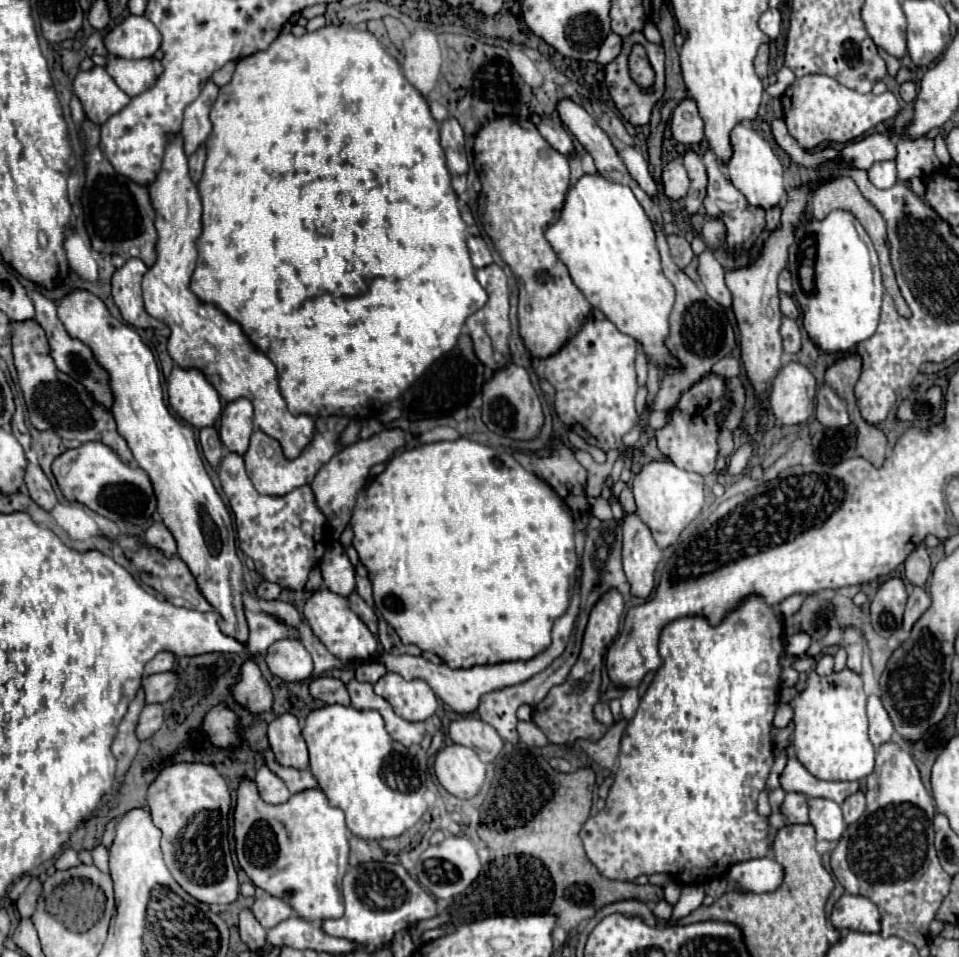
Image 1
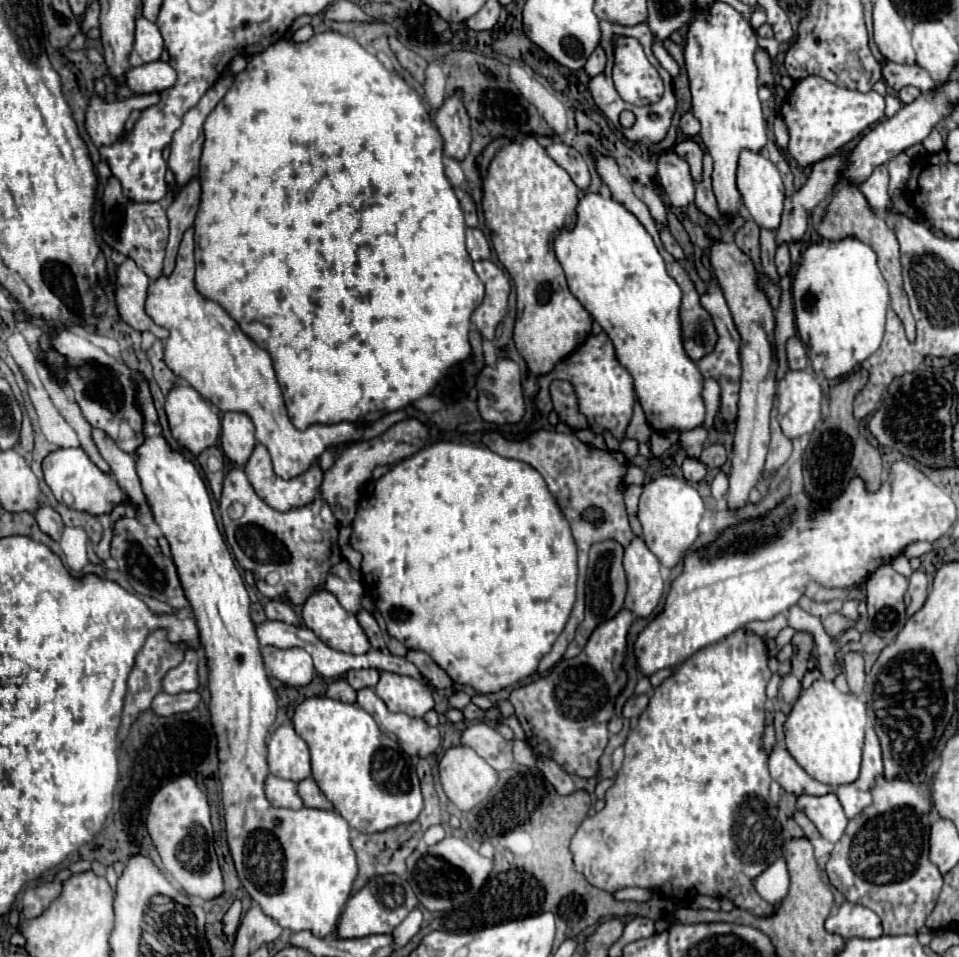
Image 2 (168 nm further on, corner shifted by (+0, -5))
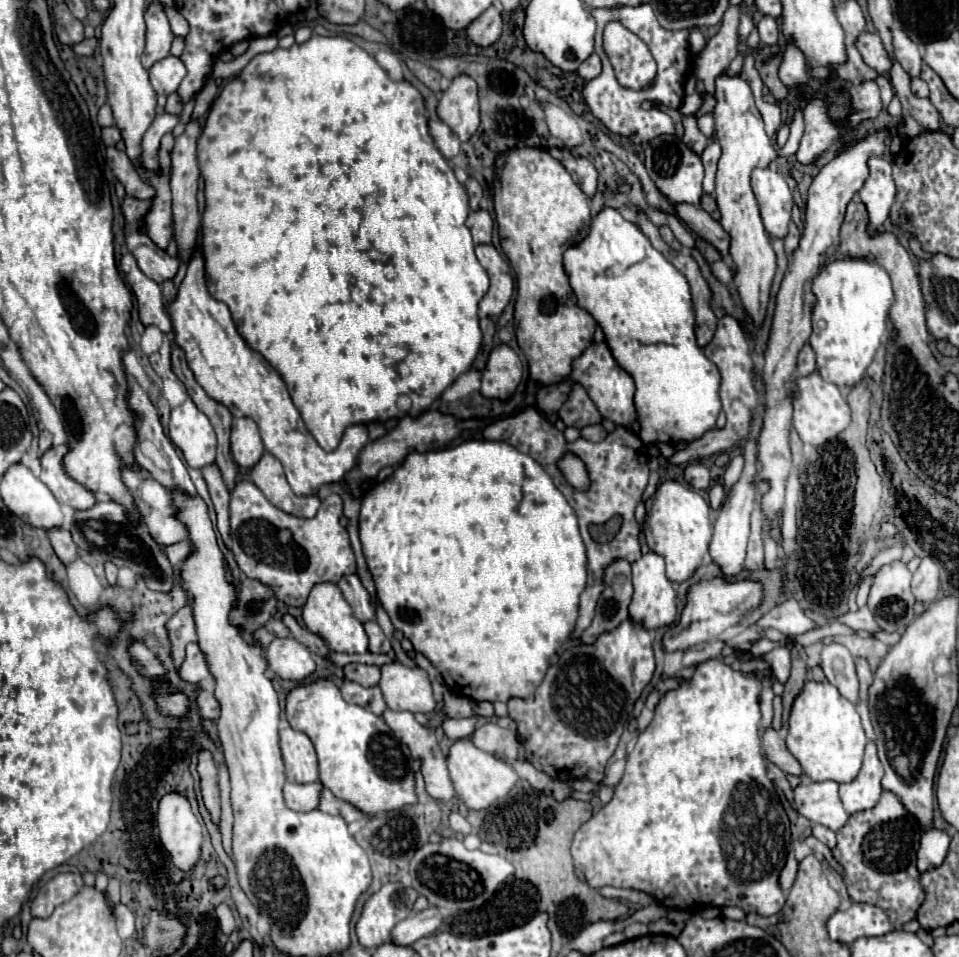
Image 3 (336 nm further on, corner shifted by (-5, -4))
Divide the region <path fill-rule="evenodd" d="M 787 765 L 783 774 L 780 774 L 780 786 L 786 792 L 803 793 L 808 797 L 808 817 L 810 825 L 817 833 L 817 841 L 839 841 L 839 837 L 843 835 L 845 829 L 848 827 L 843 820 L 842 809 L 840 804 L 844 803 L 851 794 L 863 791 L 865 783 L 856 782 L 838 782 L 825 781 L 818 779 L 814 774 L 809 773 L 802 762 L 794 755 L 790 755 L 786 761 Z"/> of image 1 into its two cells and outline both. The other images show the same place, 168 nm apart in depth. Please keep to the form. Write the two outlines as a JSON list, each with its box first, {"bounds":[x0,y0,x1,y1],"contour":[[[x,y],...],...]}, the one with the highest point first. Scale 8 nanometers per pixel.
[{"bounds":[780,755,865,804],"contour":[[[790,755],[783,774],[780,774],[780,786],[786,792],[803,793],[808,798],[824,798],[842,804],[851,794],[863,791],[865,783],[825,781],[809,773],[802,762]]]},{"bounds":[808,798,848,841],"contour":[[[808,798],[808,817],[817,833],[817,841],[839,841],[848,827],[840,804],[831,799]]]}]

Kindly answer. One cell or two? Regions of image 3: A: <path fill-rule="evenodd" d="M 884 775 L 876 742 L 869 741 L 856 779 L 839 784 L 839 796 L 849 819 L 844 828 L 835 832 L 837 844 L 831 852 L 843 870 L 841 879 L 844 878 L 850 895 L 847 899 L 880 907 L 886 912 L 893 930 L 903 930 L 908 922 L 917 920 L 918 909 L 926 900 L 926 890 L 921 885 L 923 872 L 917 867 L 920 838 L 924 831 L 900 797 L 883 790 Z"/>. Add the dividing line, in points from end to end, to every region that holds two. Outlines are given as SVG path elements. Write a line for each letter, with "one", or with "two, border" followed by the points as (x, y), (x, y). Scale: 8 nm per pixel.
A: two, border (883, 790), (876, 804), (870, 808), (849, 814)

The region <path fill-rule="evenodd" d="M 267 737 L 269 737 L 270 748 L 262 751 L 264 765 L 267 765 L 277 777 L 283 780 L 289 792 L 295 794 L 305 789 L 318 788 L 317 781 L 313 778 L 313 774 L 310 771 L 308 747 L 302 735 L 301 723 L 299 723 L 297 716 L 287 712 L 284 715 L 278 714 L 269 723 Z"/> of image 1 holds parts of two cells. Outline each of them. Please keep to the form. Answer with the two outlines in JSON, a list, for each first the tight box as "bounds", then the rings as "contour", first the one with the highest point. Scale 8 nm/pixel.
[{"bounds":[269,712,310,769],"contour":[[[285,712],[269,723],[269,745],[280,765],[295,769],[310,768],[310,758],[301,723],[296,715]]]},{"bounds":[262,748,318,794],"contour":[[[270,748],[262,751],[262,759],[264,765],[267,765],[277,777],[283,780],[291,794],[299,793],[309,788],[318,788],[317,781],[313,778],[310,768],[302,770],[280,765]]]}]

